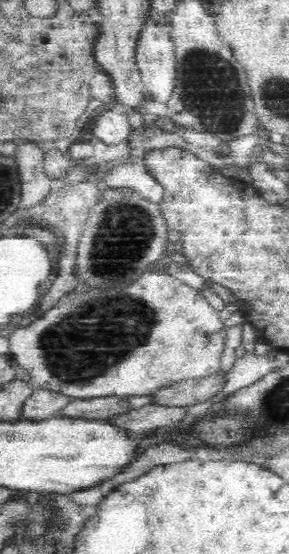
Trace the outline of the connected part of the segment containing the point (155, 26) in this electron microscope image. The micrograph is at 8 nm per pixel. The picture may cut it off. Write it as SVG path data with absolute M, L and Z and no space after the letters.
M149 18L140 34L135 52L136 63L146 97L153 98L157 102L166 103L170 100L175 88L177 88L178 65L174 44L170 41L167 25L158 18L155 20L155 18Z

